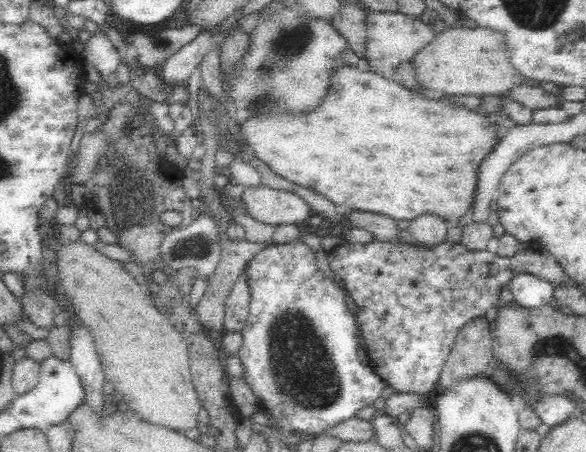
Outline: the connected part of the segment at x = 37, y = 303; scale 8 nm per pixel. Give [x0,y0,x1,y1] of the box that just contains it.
[20,289,58,330]

